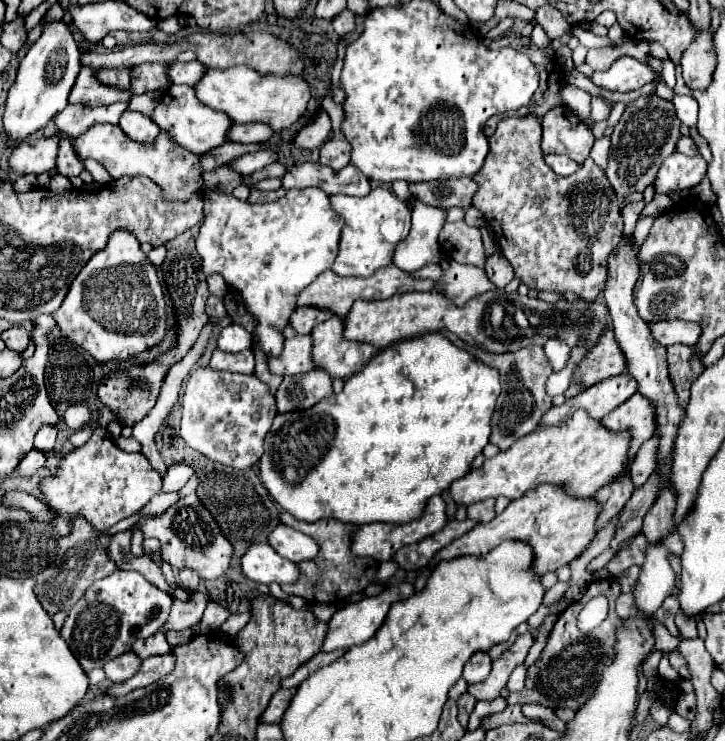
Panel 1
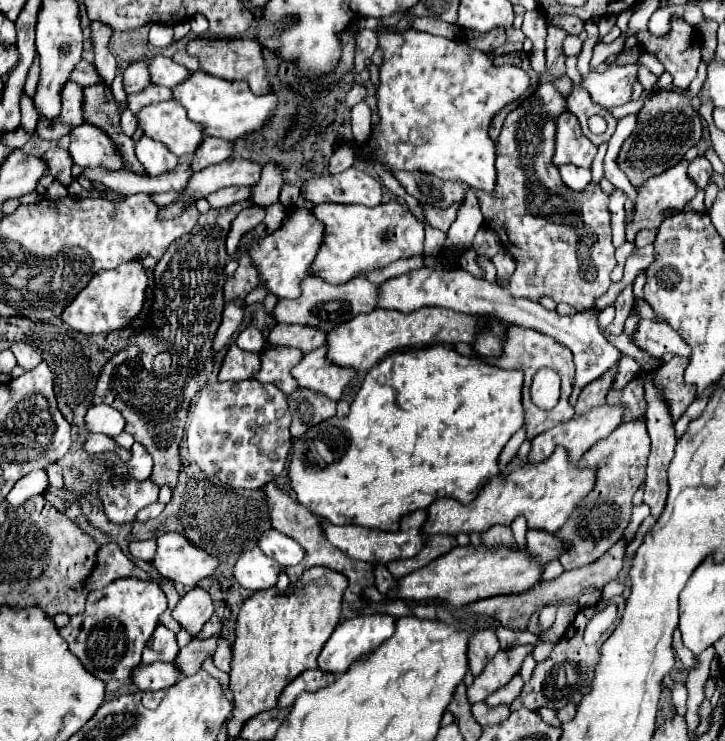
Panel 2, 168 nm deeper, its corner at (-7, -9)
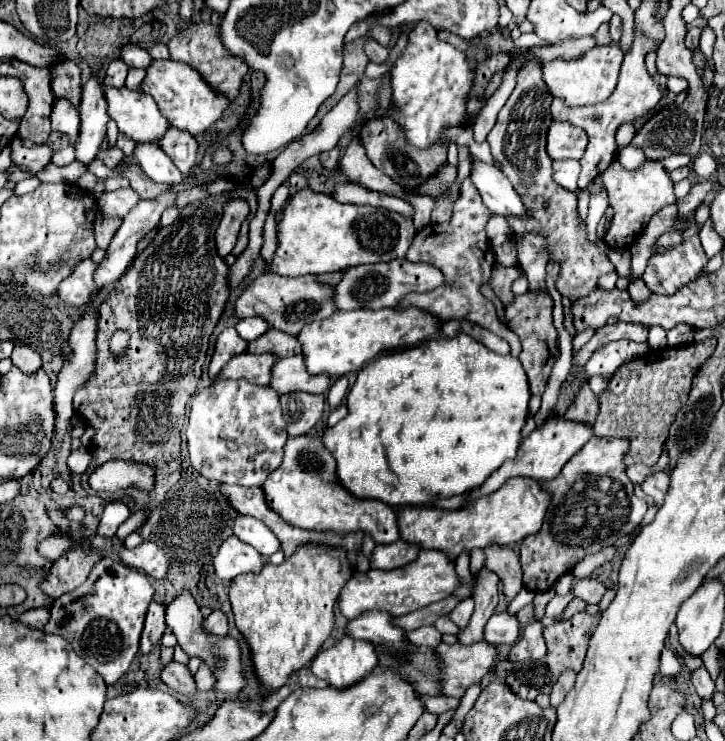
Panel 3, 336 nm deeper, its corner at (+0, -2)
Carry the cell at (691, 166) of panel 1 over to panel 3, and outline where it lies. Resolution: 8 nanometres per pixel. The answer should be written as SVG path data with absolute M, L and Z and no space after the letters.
M646 160L642 168L638 170L626 170L620 166L620 162L612 162L612 166L608 166L608 170L602 174L602 182L604 188L608 192L610 198L610 206L614 210L614 218L610 224L610 230L606 232L604 240L610 248L626 248L634 242L636 236L642 234L642 230L646 228L646 224L650 222L650 218L662 210L668 204L676 202L674 196L674 182L670 180L666 168L662 166L662 162L652 162Z

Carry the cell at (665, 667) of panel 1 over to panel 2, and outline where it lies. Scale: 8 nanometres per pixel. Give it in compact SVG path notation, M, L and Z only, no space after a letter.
M669 679L667 687L671 689L671 697L673 697L673 705L677 709L677 715L685 717L685 713L687 713L687 705L685 705L685 701L687 701L687 689L685 689L685 685L683 683L675 683L675 681Z

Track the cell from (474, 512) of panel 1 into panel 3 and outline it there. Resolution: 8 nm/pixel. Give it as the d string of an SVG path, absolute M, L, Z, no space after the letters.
M500 544L486 546L484 554L484 566L500 576L500 582L504 584L504 596L512 600L522 588L522 566L518 554L512 548L504 548Z

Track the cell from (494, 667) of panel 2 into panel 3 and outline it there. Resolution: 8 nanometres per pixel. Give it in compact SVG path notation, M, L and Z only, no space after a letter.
M486 640L472 644L472 646L464 646L460 642L448 646L448 644L440 644L436 648L438 658L442 662L442 692L446 696L454 696L454 698L462 698L464 692L468 690L468 686L472 684L480 684L482 678L492 670L492 666L498 660L498 648Z

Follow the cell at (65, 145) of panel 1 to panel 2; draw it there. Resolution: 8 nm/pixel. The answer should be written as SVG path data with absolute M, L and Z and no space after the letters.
M49 149L45 155L43 155L43 161L47 161L47 167L51 171L51 175L65 187L69 187L73 183L73 175L71 175L71 167L73 167L73 161L71 161L71 155L69 151L65 149Z

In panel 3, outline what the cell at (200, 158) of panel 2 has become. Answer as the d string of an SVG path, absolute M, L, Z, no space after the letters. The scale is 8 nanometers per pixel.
M170 128L168 134L158 140L158 146L172 158L172 162L184 176L190 172L192 166L198 164L198 142L184 130Z

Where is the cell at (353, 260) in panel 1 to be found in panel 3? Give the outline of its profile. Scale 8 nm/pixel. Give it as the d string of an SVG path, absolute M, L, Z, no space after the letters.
M304 188L288 200L284 216L278 222L280 242L270 272L280 276L326 274L344 270L348 266L404 258L416 232L418 230L414 228L412 218L398 212L374 206L342 204L336 202L330 194Z

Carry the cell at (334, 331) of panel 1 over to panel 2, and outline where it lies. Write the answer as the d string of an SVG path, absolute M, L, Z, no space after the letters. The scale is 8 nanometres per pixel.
M327 345L315 349L313 353L305 355L299 365L291 369L291 375L295 377L299 387L321 393L331 401L339 401L341 391L355 377L355 371L329 363L325 355L327 355Z

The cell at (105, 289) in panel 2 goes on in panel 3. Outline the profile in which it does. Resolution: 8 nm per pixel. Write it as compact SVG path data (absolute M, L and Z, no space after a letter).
M90 258L80 262L80 266L76 266L76 274L72 274L72 278L66 278L60 284L60 288L58 288L60 300L79 308L90 304L96 298L96 294L100 292L94 282L96 266L98 264L92 262Z

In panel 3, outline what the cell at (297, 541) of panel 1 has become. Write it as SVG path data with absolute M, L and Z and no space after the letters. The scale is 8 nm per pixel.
M238 516L234 522L234 536L238 536L242 542L248 542L254 546L262 556L270 556L280 550L280 540L276 534L258 518L252 516Z

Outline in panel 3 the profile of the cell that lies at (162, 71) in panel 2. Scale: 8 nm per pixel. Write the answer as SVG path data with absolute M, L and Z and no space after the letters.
M128 44L122 48L122 60L132 68L142 68L142 70L148 70L148 66L152 66L150 52L134 44Z

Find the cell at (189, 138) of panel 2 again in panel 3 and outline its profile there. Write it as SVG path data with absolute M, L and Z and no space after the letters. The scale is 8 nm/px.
M106 86L104 92L110 118L114 118L118 130L134 142L156 142L168 132L170 124L160 114L160 108L150 94Z

